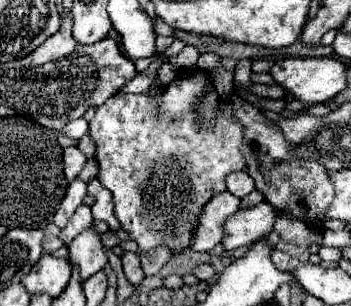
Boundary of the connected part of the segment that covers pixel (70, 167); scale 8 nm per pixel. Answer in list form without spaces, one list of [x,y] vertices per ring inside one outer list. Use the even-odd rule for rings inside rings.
[[[69,146],[63,150],[63,162],[65,162],[65,176],[71,182],[75,176],[79,176],[81,168],[85,166],[85,154],[77,146]]]

